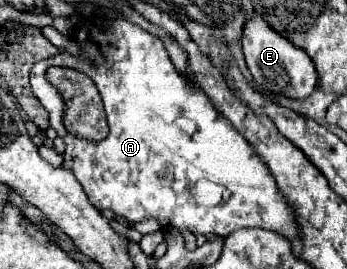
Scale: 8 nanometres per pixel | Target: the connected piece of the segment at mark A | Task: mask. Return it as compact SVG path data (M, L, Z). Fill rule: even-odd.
M117 18L107 28L93 22L85 24L85 28L79 28L75 34L75 42L81 56L61 52L59 56L41 60L31 68L31 90L49 110L49 124L67 144L63 168L75 174L97 210L113 210L115 214L133 222L155 218L163 230L173 226L179 232L195 230L199 234L229 236L239 228L267 228L287 236L289 240L297 238L293 212L279 194L273 176L267 172L267 166L255 154L251 144L233 128L233 124L217 114L207 96L203 96L201 88L185 82L157 36L123 18ZM49 66L75 68L95 82L109 122L109 136L103 142L81 142L63 128L63 100L45 80L45 70Z

